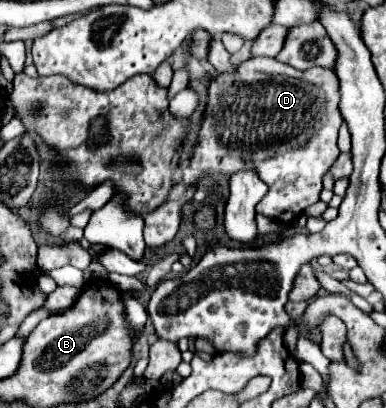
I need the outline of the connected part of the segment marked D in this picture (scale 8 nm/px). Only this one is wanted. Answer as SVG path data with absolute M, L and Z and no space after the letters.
M250 58L238 66L236 74L220 74L208 86L208 106L204 112L204 124L198 138L198 148L188 168L180 170L184 184L208 178L208 174L230 176L244 168L256 168L260 178L268 184L268 192L256 206L256 212L268 218L276 218L284 224L294 222L308 206L320 200L322 176L338 158L338 128L342 114L338 110L338 86L328 88L326 84L338 84L332 70L314 66L306 72L296 70L276 58Z

